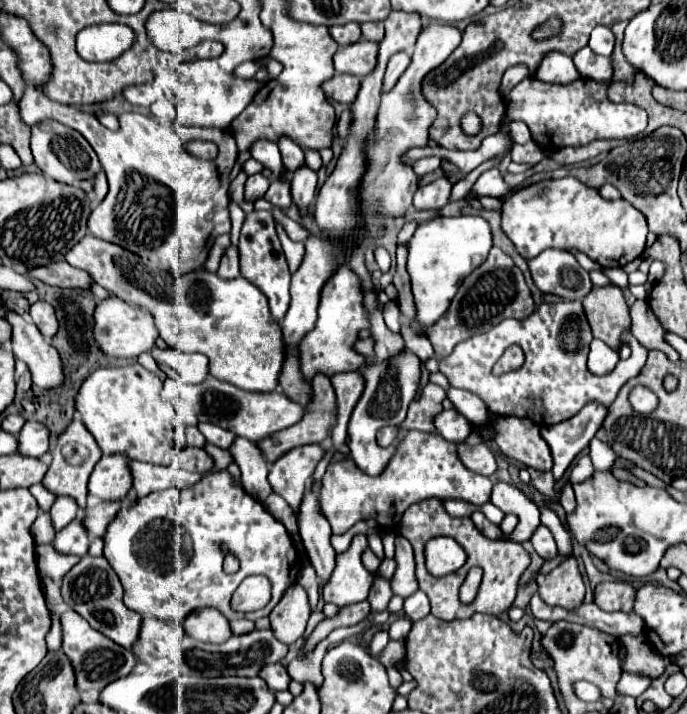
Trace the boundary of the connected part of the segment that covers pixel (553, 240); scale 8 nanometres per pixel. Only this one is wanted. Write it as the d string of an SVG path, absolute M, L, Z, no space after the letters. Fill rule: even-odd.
M574 177L538 181L510 195L502 205L502 229L524 259L544 249L576 247L602 267L624 267L642 255L648 235L646 217L628 201L606 201Z

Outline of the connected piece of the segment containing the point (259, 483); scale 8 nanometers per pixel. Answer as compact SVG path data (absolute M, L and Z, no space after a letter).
M236 437L234 443L228 449L232 453L234 463L240 467L242 471L242 485L244 489L258 501L264 501L270 493L272 487L268 483L268 461L262 455L260 447L244 437Z

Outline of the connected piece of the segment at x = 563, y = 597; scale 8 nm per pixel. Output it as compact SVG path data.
M568 557L550 573L540 575L536 581L538 581L540 597L548 605L576 609L584 603L586 589L584 589L584 581L574 557Z

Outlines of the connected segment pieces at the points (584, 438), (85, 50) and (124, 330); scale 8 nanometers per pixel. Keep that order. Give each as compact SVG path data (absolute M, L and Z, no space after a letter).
M590 401L582 411L574 417L540 429L542 439L548 443L553 457L552 475L554 481L560 481L564 471L570 467L572 459L590 445L592 437L600 429L602 421L606 419L608 407L596 401Z
M92 25L76 36L76 50L87 61L112 61L130 49L134 31L126 25Z
M106 299L96 305L94 313L94 337L100 345L100 349L106 355L112 357L138 357L144 351L154 349L158 339L158 329L154 325L154 319L146 309L132 307L120 299Z

